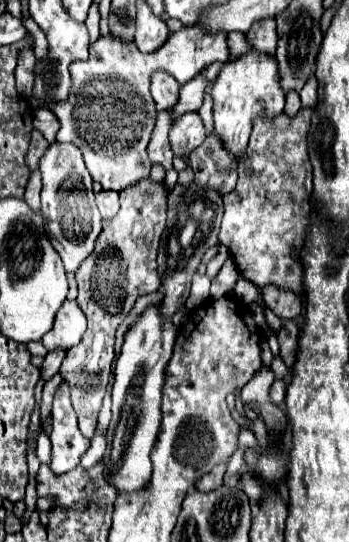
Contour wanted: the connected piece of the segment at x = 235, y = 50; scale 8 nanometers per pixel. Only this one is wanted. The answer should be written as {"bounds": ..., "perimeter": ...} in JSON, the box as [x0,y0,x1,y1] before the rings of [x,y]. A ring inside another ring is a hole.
{"bounds":[229,32,251,60],"perimeter":[[[229,32],[229,48],[231,48],[231,60],[235,60],[243,52],[251,50],[243,32]]]}

